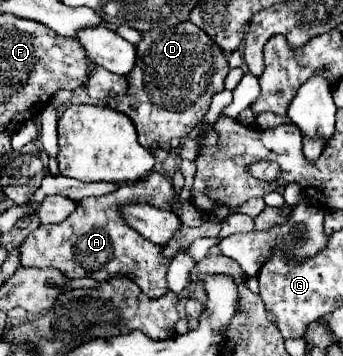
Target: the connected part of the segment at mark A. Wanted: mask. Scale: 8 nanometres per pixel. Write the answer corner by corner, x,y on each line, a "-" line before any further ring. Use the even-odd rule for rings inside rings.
152,173
148,179
138,183
126,183
104,197
82,199
76,211
66,221
56,225
40,225
38,229
28,233
28,237
20,243
18,249
20,267
54,267
68,279
92,277
96,281
106,281
118,275
126,275
136,281
136,285
148,297
162,297
164,293
168,293
168,283
164,281
170,257
162,257
162,247
152,245
152,241
140,237
140,233
126,225
126,221
120,217
118,203
150,201
158,209
170,209
168,201
172,199
174,191
176,189
162,173

